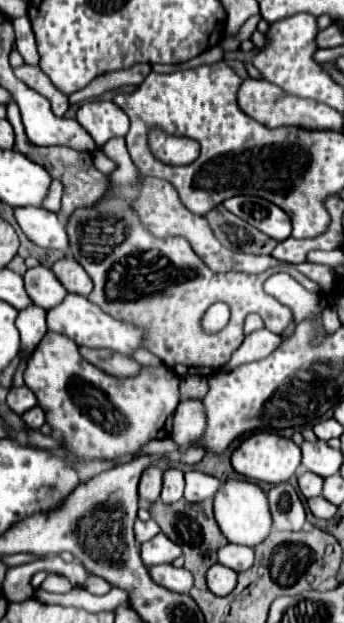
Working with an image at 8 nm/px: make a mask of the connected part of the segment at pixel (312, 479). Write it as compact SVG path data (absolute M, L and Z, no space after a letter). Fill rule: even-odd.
M306 471L306 473L302 473L302 475L298 477L298 485L300 485L302 495L304 495L306 499L310 499L310 497L318 497L318 495L322 495L324 479L318 477L316 473Z

